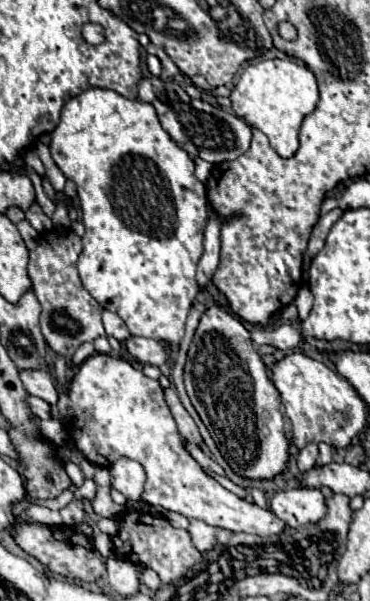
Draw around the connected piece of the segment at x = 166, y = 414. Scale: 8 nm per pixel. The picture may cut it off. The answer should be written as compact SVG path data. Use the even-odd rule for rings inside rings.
M96 353L78 367L68 389L70 393L60 393L60 401L52 407L52 417L58 419L66 413L72 417L72 439L90 463L110 467L120 457L142 463L146 473L142 501L176 511L188 519L202 519L214 527L260 537L278 535L288 527L270 509L236 497L202 471L182 447L182 437L178 435L158 381L148 379L128 361Z

